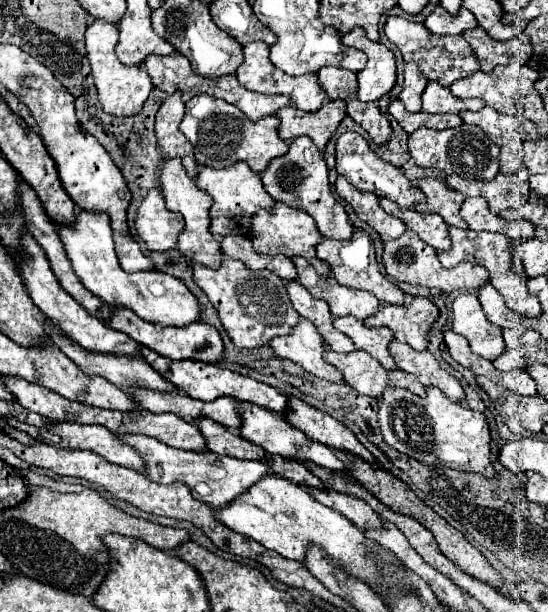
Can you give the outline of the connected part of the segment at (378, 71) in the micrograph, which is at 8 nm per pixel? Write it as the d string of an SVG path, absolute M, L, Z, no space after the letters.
M354 27L352 31L344 33L342 43L352 45L368 55L366 67L356 73L358 75L358 99L378 101L396 83L394 53L386 45L370 41L362 27Z

